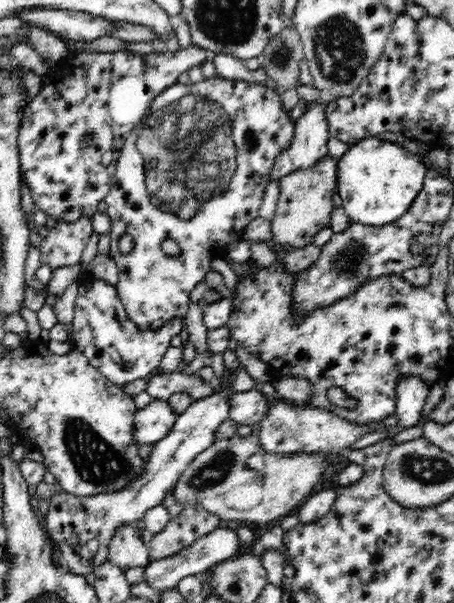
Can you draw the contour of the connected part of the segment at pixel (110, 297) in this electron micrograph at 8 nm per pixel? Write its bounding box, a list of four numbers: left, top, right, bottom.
[71,278,182,385]

